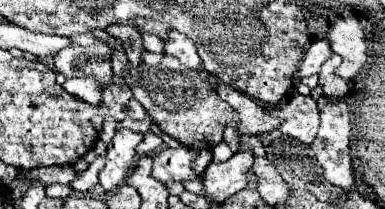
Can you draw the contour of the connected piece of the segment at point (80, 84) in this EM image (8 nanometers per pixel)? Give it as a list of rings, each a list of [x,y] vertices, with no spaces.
[[[92,76],[65,82],[63,87],[68,93],[74,94],[92,105],[100,105],[101,103],[101,89]]]

